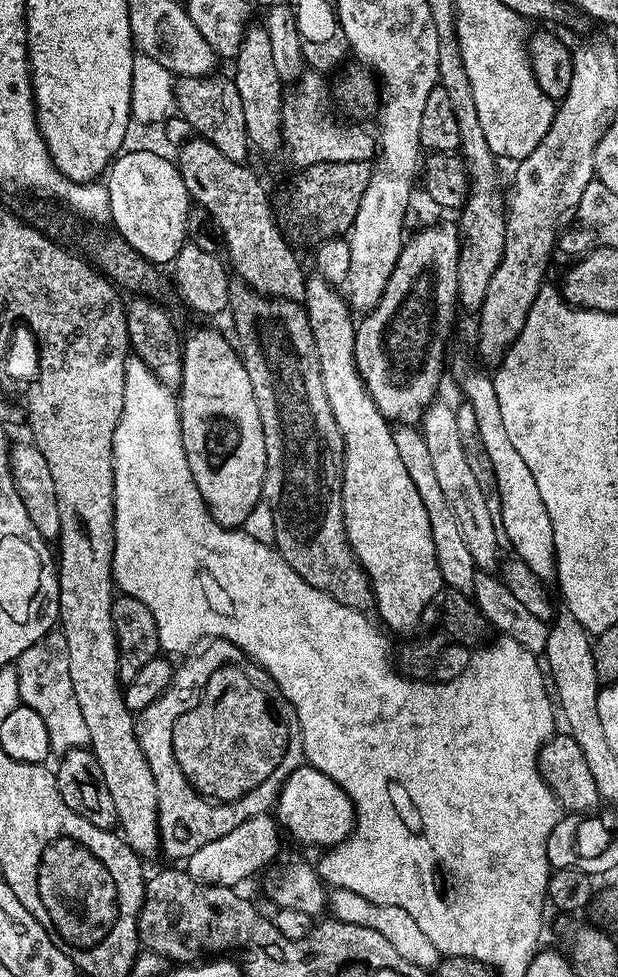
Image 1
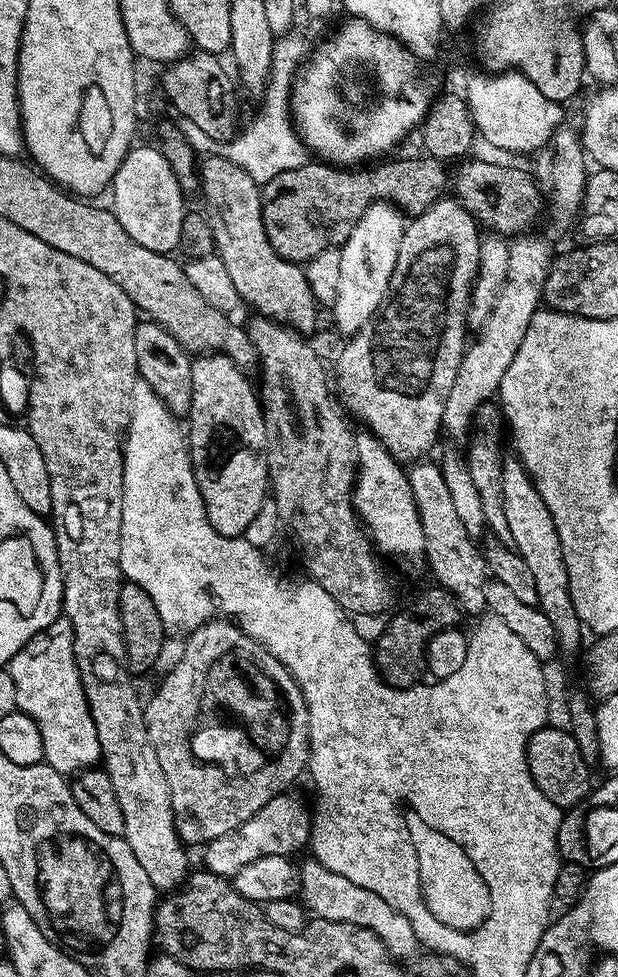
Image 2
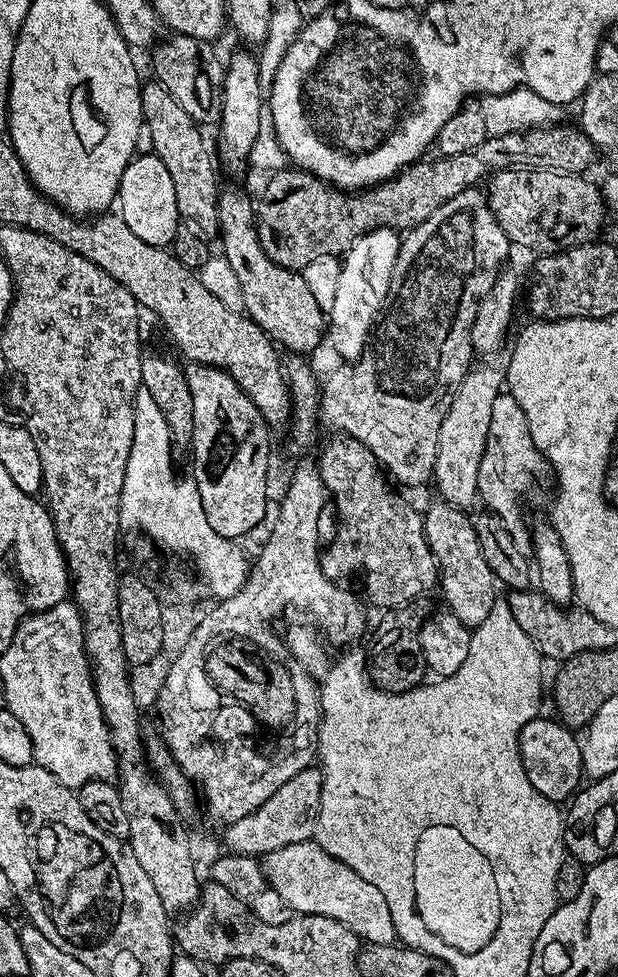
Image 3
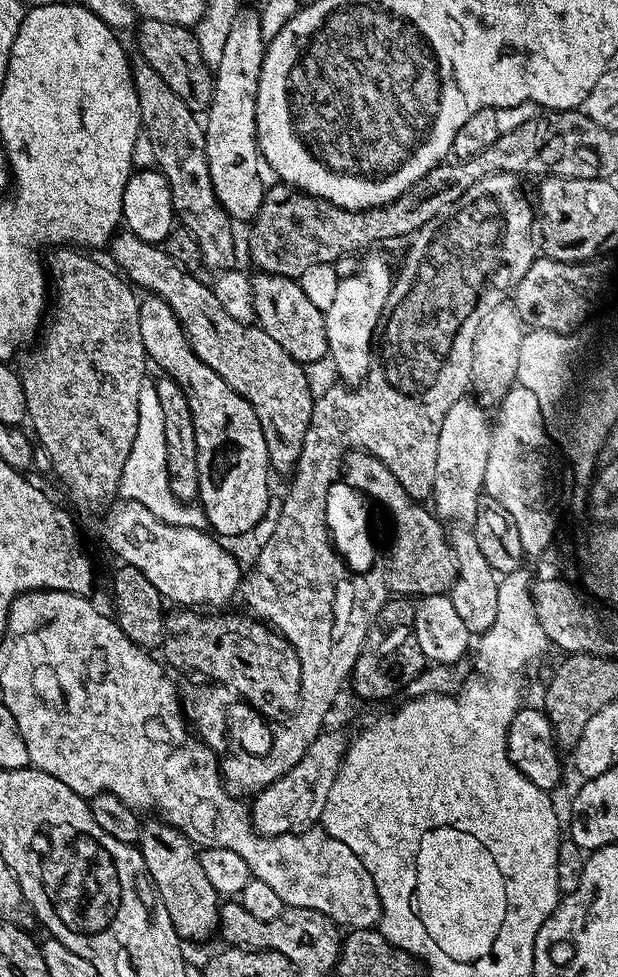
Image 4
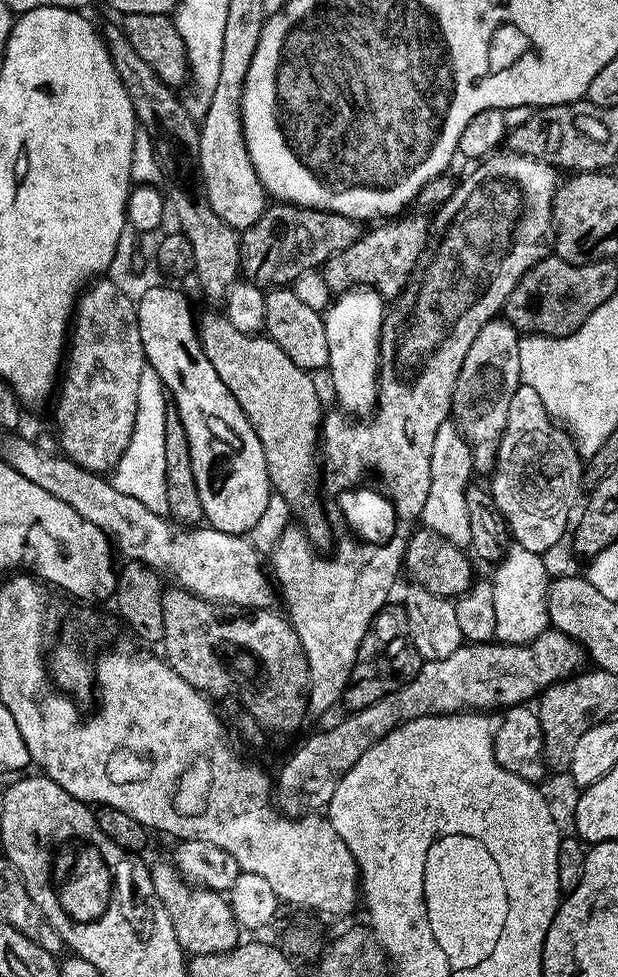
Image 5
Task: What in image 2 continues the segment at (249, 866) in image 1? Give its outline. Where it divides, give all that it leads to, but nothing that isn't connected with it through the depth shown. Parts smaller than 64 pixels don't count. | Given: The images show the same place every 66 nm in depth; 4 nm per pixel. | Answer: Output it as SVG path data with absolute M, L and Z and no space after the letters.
M281 794L270 798L254 818L246 818L242 826L230 830L230 834L222 834L218 838L208 841L204 852L203 867L215 876L230 878L242 866L254 862L254 858L263 856L287 856L291 857L300 847L307 845L312 830L310 812L304 809L304 804L292 794Z

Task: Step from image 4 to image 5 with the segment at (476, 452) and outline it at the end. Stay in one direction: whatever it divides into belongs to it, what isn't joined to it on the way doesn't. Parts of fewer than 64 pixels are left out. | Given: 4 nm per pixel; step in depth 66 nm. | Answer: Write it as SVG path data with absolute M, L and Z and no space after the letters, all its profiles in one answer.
M452 422L438 426L434 450L430 450L430 495L426 498L422 524L461 550L467 549L472 542L470 514L466 510L466 490L473 483L472 476L472 451L460 429Z

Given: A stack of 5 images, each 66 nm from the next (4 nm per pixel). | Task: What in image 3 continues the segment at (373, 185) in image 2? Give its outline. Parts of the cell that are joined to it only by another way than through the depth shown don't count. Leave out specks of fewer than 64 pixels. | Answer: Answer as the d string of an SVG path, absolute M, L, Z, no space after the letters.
M561 122L555 126L529 128L527 132L489 136L475 152L437 155L436 160L421 158L391 180L363 190L331 187L295 166L273 171L260 192L260 200L258 196L254 204L256 233L262 250L266 250L266 258L278 262L278 266L302 270L309 262L314 262L314 258L322 258L322 254L340 256L347 252L358 237L374 228L416 228L426 222L438 206L477 185L480 178L501 172L503 168L550 168L565 174L587 173L598 149L579 127L567 128L566 125Z

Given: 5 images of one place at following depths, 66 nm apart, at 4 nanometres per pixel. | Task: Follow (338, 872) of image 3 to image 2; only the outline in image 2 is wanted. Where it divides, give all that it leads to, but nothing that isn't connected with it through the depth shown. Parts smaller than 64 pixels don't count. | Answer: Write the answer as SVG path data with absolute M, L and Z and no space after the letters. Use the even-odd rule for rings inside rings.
M315 858L298 868L298 888L302 893L302 903L313 917L333 920L334 922L354 923L355 926L365 927L372 930L388 948L393 957L412 956L418 949L418 941L414 934L414 926L403 914L390 902L386 902L374 890L366 890L350 878L344 878L342 874L336 874L334 870L328 870ZM304 892L304 896L303 896Z

